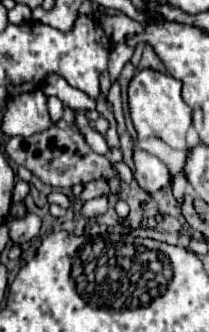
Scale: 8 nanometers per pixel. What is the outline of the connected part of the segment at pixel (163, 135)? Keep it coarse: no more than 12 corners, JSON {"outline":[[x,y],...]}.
{"outline":[[149,69],[129,83],[141,141],[187,151],[181,81]]}

